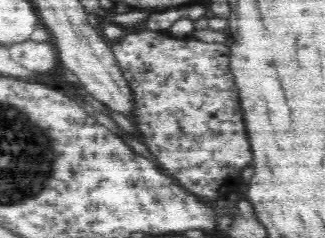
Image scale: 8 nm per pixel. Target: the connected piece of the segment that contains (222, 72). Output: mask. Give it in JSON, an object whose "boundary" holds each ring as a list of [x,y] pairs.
{"boundary":[[[134,31],[124,33],[111,46],[121,74],[133,93],[137,107],[133,119],[143,142],[155,156],[162,170],[186,191],[199,198],[217,200],[231,193],[241,170],[251,164],[251,149],[246,131],[239,91],[230,69],[227,42],[205,43],[193,36],[172,37],[166,31]]]}

